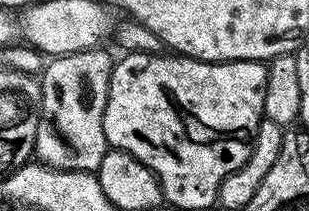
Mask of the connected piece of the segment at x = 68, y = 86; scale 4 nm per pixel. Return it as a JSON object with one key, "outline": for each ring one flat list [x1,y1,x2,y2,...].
{"outline":[[102,46,85,48,84,51,54,56,41,75,41,111,55,131,67,142,63,155,47,151,44,164,64,171,98,172,109,144,105,137,103,110,107,104,107,85,111,81,113,58]]}

